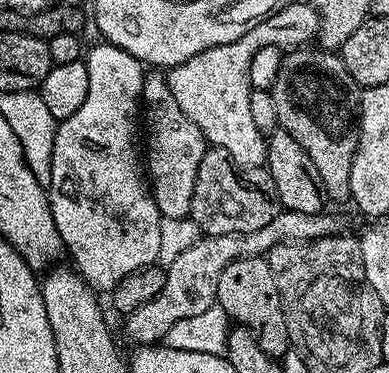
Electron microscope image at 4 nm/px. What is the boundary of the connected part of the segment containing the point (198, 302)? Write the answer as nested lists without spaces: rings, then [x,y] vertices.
[[[290,209],[279,212],[267,227],[259,227],[259,231],[250,233],[232,233],[231,235],[219,235],[211,237],[202,236],[201,240],[195,242],[187,251],[175,259],[165,269],[165,282],[163,291],[151,299],[139,311],[128,314],[124,318],[125,329],[134,342],[134,346],[156,345],[164,342],[167,331],[175,327],[179,319],[188,319],[191,315],[200,315],[207,311],[207,307],[217,304],[217,284],[219,275],[223,275],[223,267],[240,257],[260,257],[268,254],[269,250],[276,245],[282,245],[288,241],[318,241],[324,237],[335,237],[346,232],[345,221],[336,217],[330,211],[303,215],[299,211]]]

